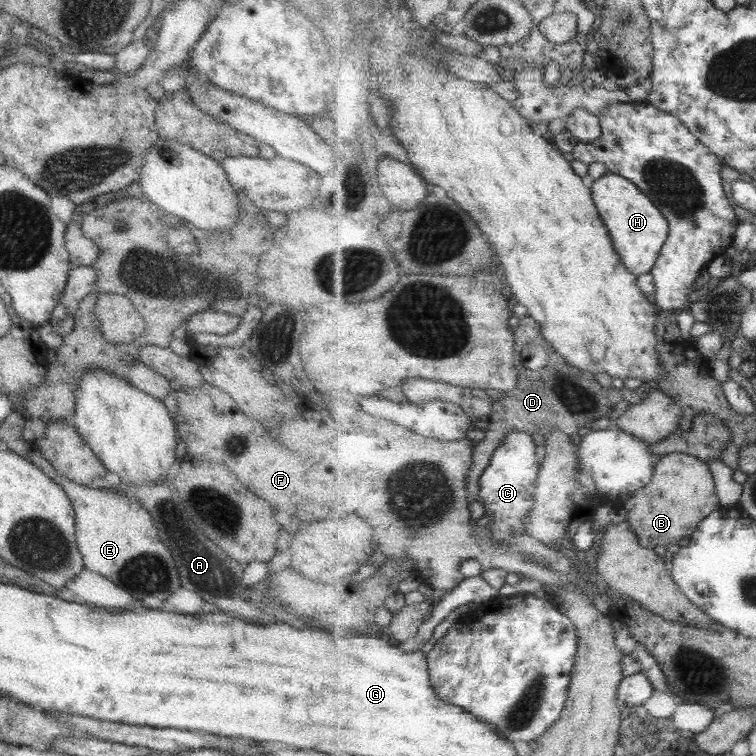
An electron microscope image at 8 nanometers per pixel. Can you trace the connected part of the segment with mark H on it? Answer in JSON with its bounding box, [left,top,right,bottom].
[592,172,670,277]

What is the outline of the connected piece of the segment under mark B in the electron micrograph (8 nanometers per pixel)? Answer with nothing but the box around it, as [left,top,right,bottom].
[619,453,719,548]

